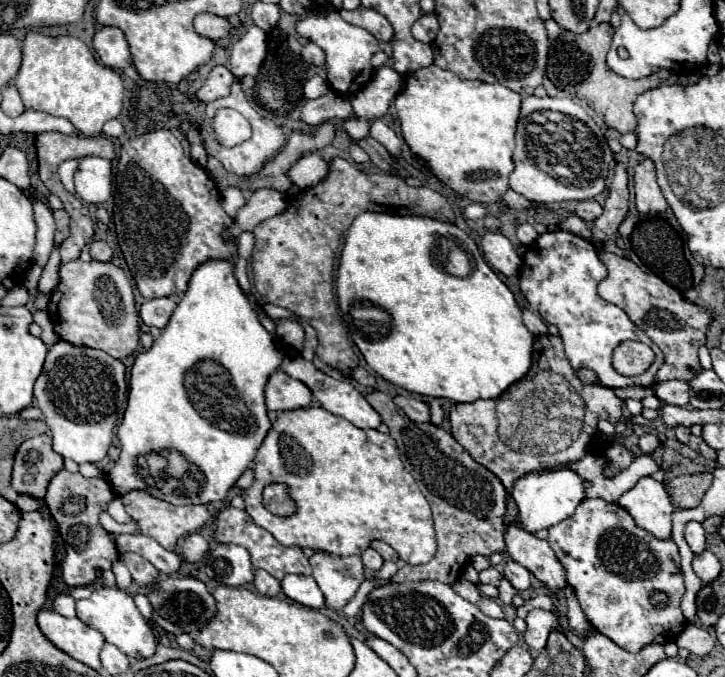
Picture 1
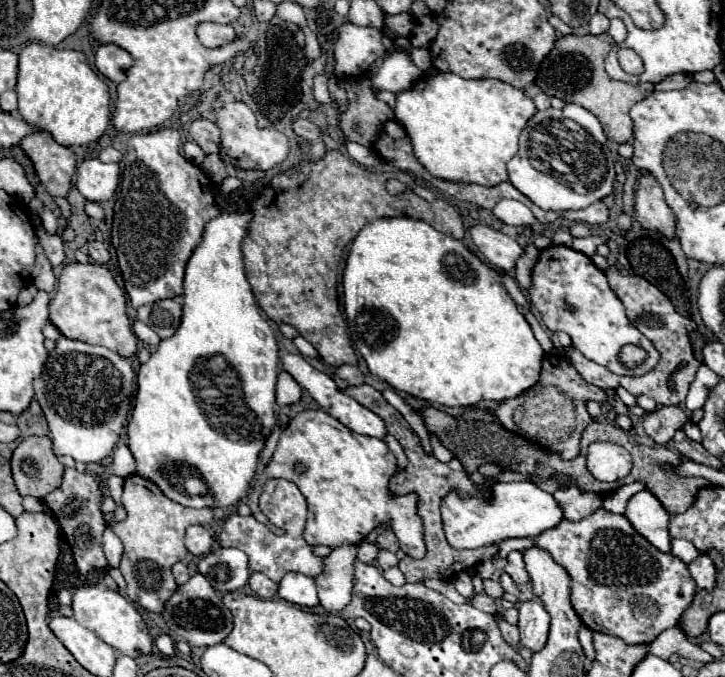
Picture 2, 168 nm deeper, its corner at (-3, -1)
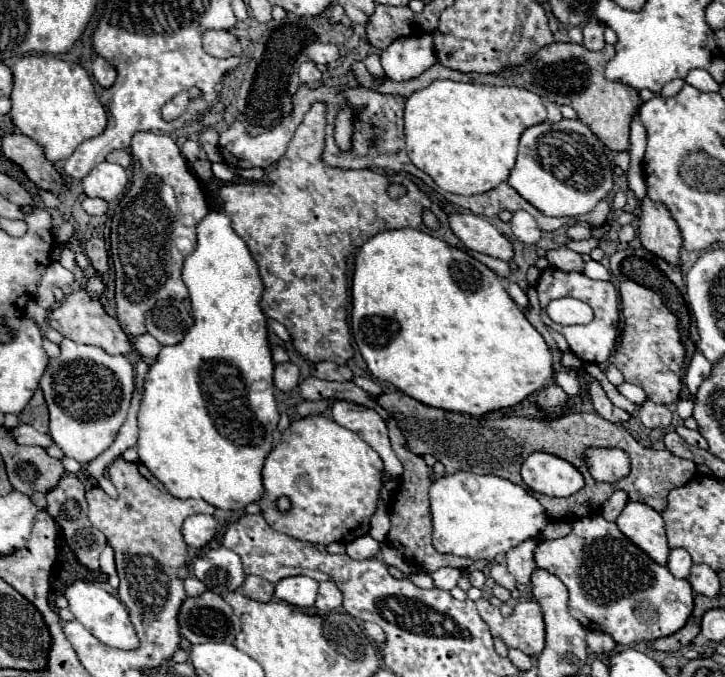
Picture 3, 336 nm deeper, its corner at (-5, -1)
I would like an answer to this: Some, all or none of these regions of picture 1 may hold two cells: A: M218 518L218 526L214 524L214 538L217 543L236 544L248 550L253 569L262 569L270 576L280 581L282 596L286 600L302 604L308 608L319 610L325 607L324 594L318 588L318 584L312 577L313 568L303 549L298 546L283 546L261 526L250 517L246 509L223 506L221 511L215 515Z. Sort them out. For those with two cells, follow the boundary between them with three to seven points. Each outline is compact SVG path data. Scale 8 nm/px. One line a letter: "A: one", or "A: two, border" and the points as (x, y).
A: two, border (311, 575), (288, 573), (280, 581)

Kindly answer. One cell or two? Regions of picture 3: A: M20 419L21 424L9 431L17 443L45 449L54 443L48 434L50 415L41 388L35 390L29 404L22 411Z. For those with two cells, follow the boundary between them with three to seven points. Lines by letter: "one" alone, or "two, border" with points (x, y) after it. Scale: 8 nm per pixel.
A: two, border (21, 423), (30, 424), (37, 430), (47, 434)

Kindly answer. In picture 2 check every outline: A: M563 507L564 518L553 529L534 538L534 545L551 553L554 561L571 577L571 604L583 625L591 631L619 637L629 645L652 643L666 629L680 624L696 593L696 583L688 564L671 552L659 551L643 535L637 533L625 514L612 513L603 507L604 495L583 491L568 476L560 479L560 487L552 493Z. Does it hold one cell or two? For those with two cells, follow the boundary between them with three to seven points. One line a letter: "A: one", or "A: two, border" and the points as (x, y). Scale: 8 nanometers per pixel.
A: two, border (602, 506), (579, 520), (564, 518)

